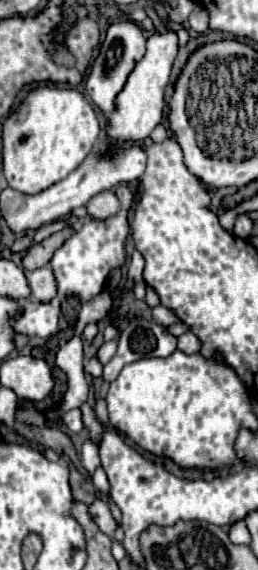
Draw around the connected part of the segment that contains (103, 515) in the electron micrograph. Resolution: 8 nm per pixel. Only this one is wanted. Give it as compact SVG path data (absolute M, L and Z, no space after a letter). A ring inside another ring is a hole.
M97 498L89 508L91 508L91 516L95 516L97 526L99 526L107 536L111 536L111 534L117 530L117 522L115 522L111 510L109 510L109 504Z

